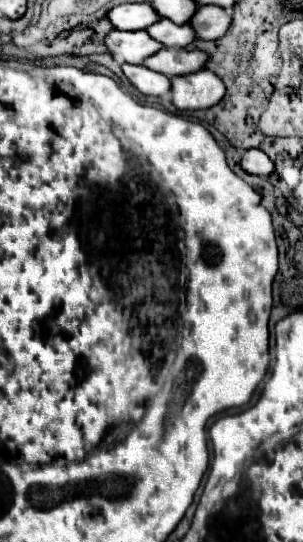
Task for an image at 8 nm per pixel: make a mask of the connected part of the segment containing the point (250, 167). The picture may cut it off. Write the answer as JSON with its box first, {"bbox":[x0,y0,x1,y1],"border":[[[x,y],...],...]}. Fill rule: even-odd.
{"bbox":[240,148,274,176],"border":[[[250,148],[242,154],[240,166],[248,174],[256,174],[256,176],[268,176],[274,170],[272,160],[262,150],[256,150],[256,148]]]}

